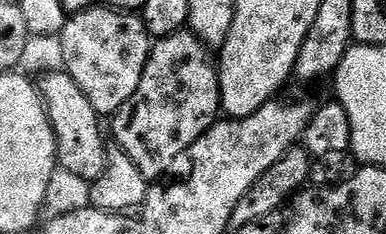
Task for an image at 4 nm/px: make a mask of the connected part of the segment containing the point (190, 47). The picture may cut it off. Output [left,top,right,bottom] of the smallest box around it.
[109,29,221,181]

